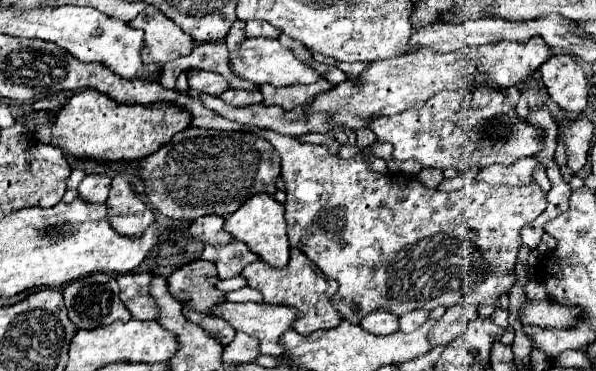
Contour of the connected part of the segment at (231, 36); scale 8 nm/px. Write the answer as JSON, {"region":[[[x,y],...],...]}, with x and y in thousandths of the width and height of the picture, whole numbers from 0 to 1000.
{"region":[[[398,51],[398,57],[394,57],[394,67],[388,73],[388,84],[384,84],[384,89],[381,89],[381,100],[378,100],[378,121],[388,143],[401,137],[401,121],[411,111],[411,84],[408,84],[408,73],[411,73],[411,62]]]}

